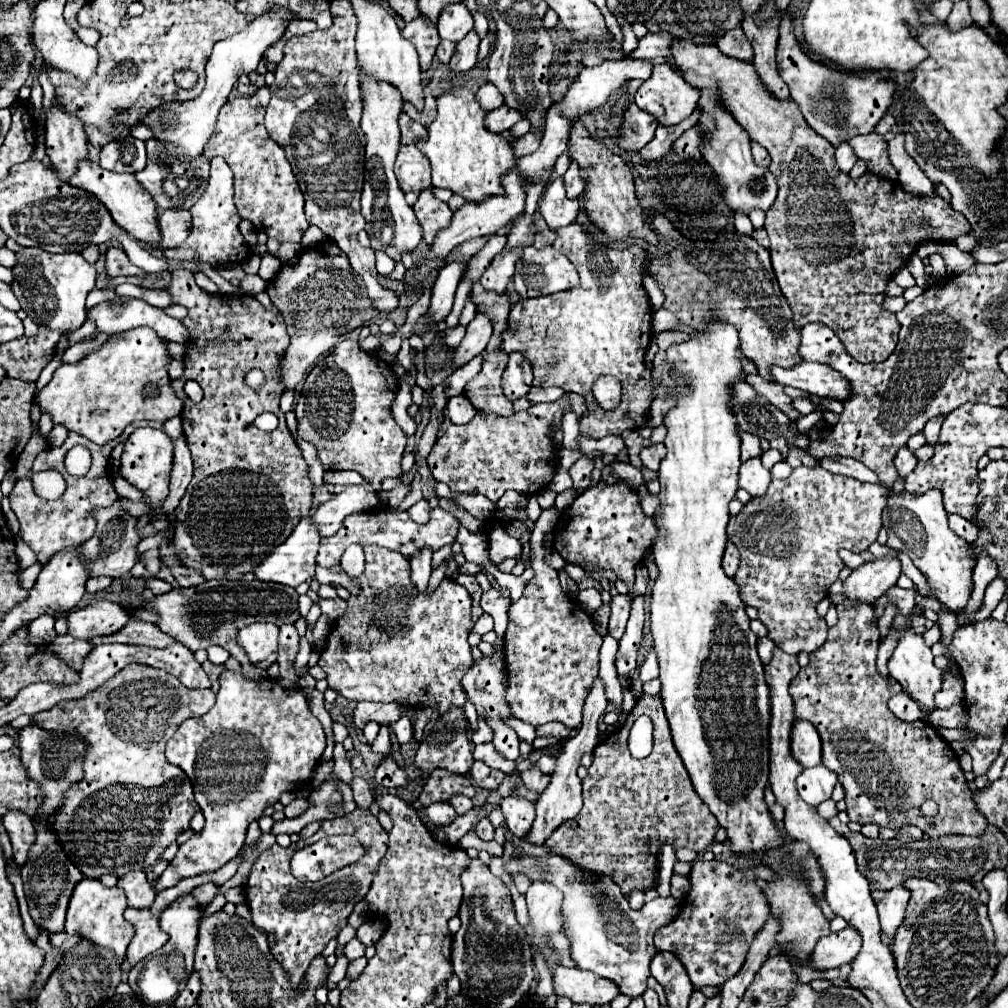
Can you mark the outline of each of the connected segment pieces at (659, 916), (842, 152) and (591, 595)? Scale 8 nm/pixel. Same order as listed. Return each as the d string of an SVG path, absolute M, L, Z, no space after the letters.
M509 834L509 842L513 842L513 846L517 848L519 858L513 858L511 862L505 864L509 874L515 872L523 872L527 874L531 880L547 880L551 884L555 884L559 890L565 892L565 902L563 902L563 932L571 942L571 958L577 962L577 966L581 970L589 970L601 978L613 980L619 988L621 994L629 996L629 998L637 998L643 996L643 992L647 990L647 978L649 978L649 964L655 956L655 946L653 946L653 936L655 932L669 924L671 920L675 920L675 916L679 916L679 900L675 898L655 898L651 902L647 902L641 910L631 910L627 904L627 898L621 894L619 886L611 880L611 878L593 878L591 874L575 868L575 864L571 864L569 860L557 856L557 854L549 854L547 846L533 846L531 842L527 842L527 838L519 838L513 840L513 836Z
M847 142L837 148L835 158L837 158L837 166L839 166L843 172L849 172L849 170L853 168L853 164L857 162L857 156L855 156L853 148L851 148Z
M595 588L581 590L579 596L577 596L577 602L583 608L583 612L587 612L589 616L593 616L593 612L603 604L601 602L601 596L599 596L599 590L595 590Z

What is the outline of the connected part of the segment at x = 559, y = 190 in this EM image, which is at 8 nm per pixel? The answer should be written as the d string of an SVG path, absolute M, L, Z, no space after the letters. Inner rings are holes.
M555 178L551 184L547 184L547 190L539 202L539 212L545 218L549 230L563 228L575 222L577 212L579 212L579 198L569 200L565 196L563 180Z

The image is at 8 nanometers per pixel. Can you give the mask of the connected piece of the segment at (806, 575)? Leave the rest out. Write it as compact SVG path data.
M819 466L795 468L787 480L773 480L769 490L761 498L751 498L737 516L731 516L727 526L727 538L741 552L741 566L735 576L741 588L741 600L745 606L753 606L759 612L759 620L767 626L769 638L787 654L815 652L825 638L829 626L825 618L817 614L817 604L829 594L831 584L839 578L845 566L839 558L839 550L851 550L855 554L867 550L881 530L881 512L887 504L887 488L881 484L863 484L853 478L835 476Z

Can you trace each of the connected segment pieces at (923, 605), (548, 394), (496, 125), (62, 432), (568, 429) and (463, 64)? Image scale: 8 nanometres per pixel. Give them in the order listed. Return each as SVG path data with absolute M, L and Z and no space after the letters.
M918 592L917 596L915 597L915 601L915 606L920 609L931 609L937 613L943 610L943 604L941 604L941 602L939 602L937 599L923 598Z
M531 388L531 392L527 394L527 400L531 404L537 404L537 402L553 402L557 400L559 396L563 394L561 388Z
M499 106L491 112L487 112L487 130L495 132L495 134L503 134L505 130L509 130L515 122L519 122L519 118L523 118L521 112L507 108L507 106Z
M53 426L53 430L51 430L51 436L49 436L49 444L53 446L53 448L59 448L59 446L63 446L63 442L65 442L65 438L67 438L67 430L65 428L61 428L61 426Z
M567 412L563 418L563 448L571 452L581 452L579 448L579 416L575 412Z
M471 30L461 42L457 42L457 50L449 62L451 72L463 74L471 70L477 62L477 50L479 50L479 36L475 34L475 30Z

